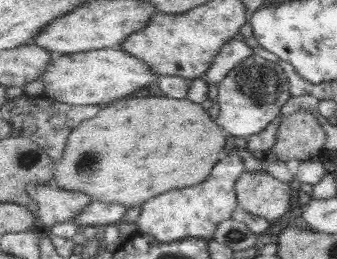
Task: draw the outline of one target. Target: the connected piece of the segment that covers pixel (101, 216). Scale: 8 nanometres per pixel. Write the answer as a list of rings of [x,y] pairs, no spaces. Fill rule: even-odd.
[[[94,201],[87,207],[85,213],[81,213],[79,217],[75,217],[73,223],[81,227],[96,227],[116,225],[123,222],[125,214],[129,212],[130,208],[123,206],[123,204],[109,204],[110,202]]]

